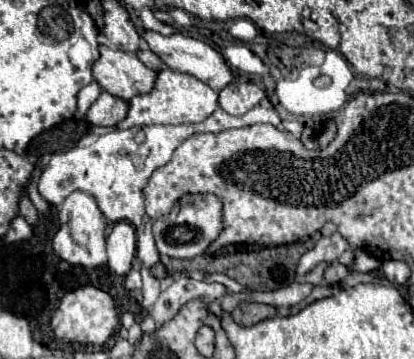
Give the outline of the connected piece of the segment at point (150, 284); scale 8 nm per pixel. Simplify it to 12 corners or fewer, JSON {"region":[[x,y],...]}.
{"region":[[142,268],[142,306],[150,310],[160,294],[160,280]]}

